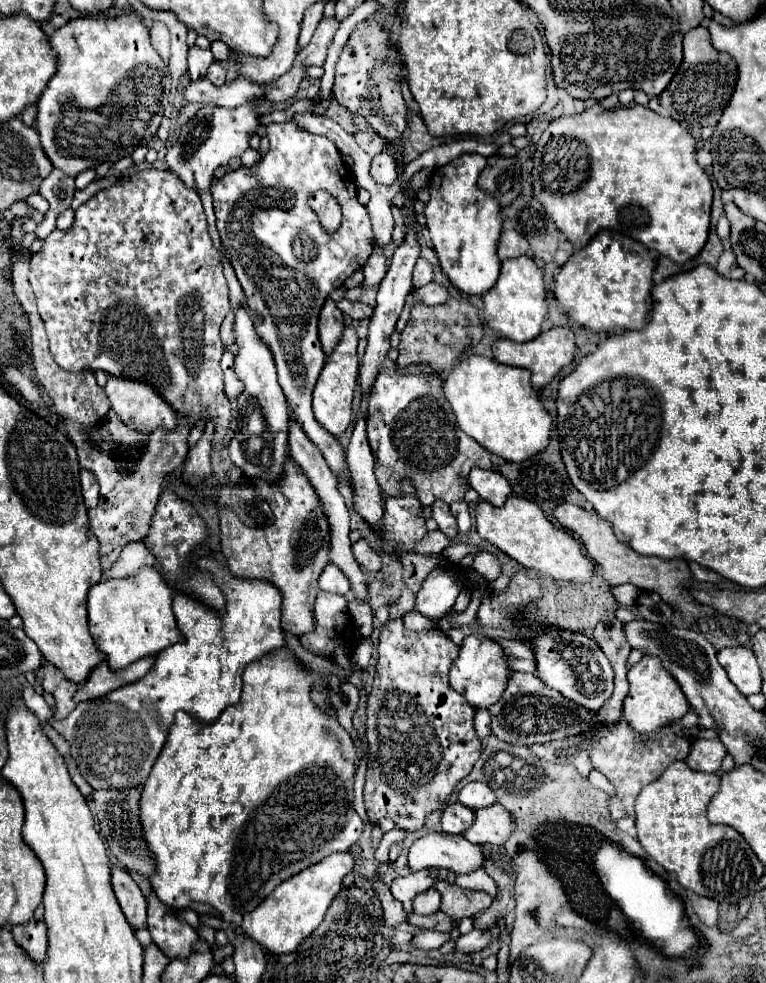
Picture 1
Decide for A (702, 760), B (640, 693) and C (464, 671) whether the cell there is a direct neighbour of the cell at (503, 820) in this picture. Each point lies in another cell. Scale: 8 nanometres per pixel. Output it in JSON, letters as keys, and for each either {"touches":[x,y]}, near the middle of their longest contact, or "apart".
{"A":"apart","B":"apart","C":"apart"}

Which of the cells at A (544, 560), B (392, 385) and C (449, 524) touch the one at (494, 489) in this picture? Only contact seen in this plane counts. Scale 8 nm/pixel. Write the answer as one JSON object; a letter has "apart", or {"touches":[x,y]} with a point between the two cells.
{"A":{"touches":[492,503]},"B":{"touches":[478,467]},"C":"apart"}

